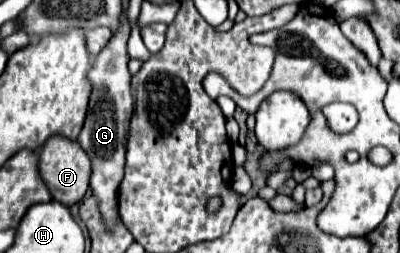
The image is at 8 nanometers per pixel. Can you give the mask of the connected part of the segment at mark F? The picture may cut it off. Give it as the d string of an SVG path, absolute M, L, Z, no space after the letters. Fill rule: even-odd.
M51 137L39 155L39 175L47 183L47 189L55 201L65 207L71 207L83 199L89 189L89 175L91 175L91 161L87 153L79 147L77 141L69 141L63 137Z

